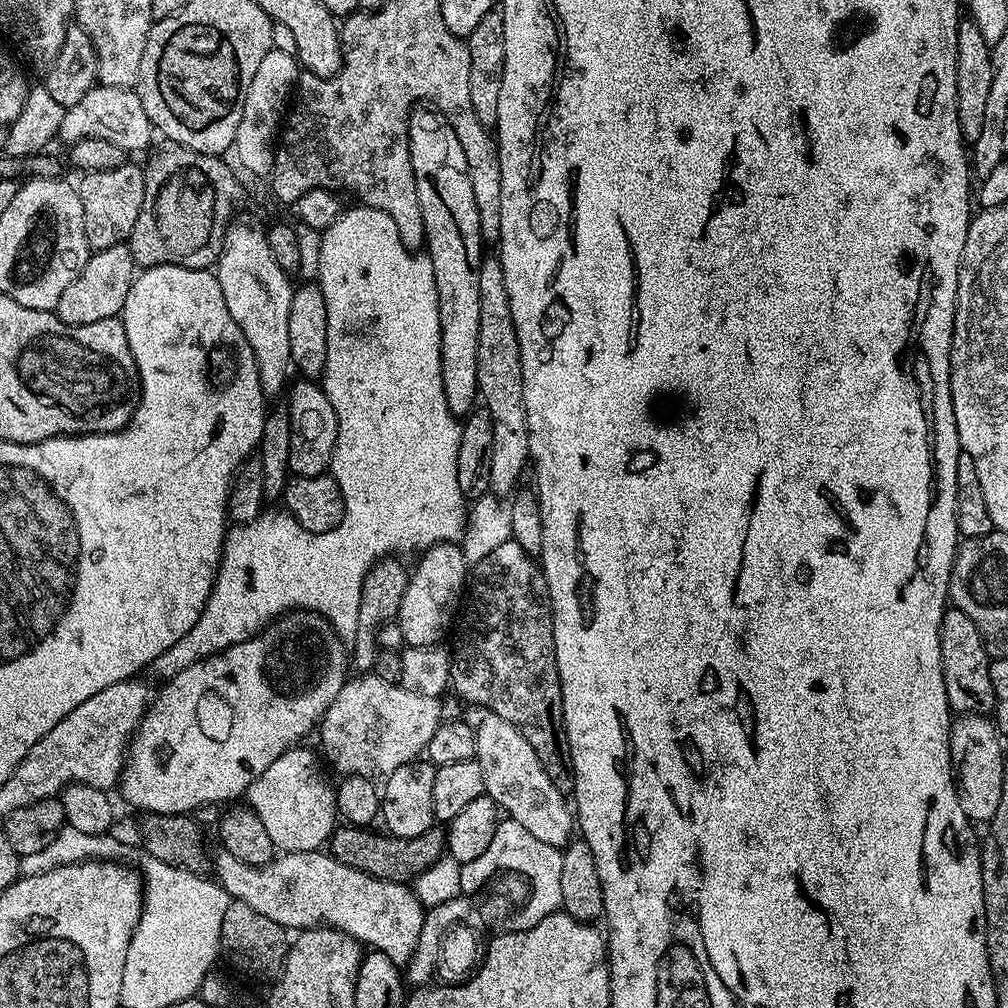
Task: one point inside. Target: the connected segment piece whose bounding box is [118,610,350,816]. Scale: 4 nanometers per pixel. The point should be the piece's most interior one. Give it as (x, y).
(216, 727)

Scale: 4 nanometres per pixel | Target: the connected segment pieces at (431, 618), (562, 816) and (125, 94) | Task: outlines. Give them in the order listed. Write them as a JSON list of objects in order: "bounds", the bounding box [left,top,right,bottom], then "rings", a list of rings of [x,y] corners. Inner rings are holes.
[{"bounds":[398,543,470,648],"rings":[[[459,543],[436,544],[427,548],[419,557],[416,569],[411,569],[408,585],[402,594],[398,625],[404,635],[404,644],[410,648],[435,648],[448,632],[458,616],[458,609],[462,604],[462,597],[466,592],[466,585],[470,580],[470,560],[464,557]]]},{"bounds":[464,705,574,849],"rings":[[[469,705],[466,710],[464,719],[475,730],[476,760],[482,767],[485,793],[499,809],[507,811],[509,819],[518,822],[518,826],[526,826],[538,842],[563,849],[574,836],[574,812],[569,801],[566,802],[565,793],[558,790],[535,754],[532,744],[516,727],[488,707]]]},{"bounds":[58,83,154,154],"rings":[[[97,83],[77,104],[64,109],[58,136],[68,146],[86,138],[102,138],[106,142],[114,142],[114,146],[122,146],[126,154],[132,154],[144,147],[147,149],[153,143],[154,129],[150,118],[146,118],[146,110],[142,110],[140,95],[136,91]]]}]

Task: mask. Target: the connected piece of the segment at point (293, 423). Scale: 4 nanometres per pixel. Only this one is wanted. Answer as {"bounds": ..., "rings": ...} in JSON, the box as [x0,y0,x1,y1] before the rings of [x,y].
{"bounds":[287,378,338,476],"rings":[[[308,378],[297,379],[297,384],[291,385],[287,393],[288,417],[290,418],[290,458],[288,459],[288,470],[292,476],[322,476],[329,471],[332,463],[332,451],[338,438],[338,418],[334,414],[334,406],[330,406],[330,398],[326,398],[323,387],[319,383],[313,382]]]}

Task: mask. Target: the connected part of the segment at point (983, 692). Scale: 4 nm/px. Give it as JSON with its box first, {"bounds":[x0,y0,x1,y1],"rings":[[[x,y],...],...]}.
{"bounds":[940,607,996,716],"rings":[[[945,607],[940,623],[940,653],[948,707],[956,714],[988,716],[996,706],[994,686],[990,686],[990,657],[982,642],[982,634],[978,634],[978,626],[974,626],[962,610]]]}

